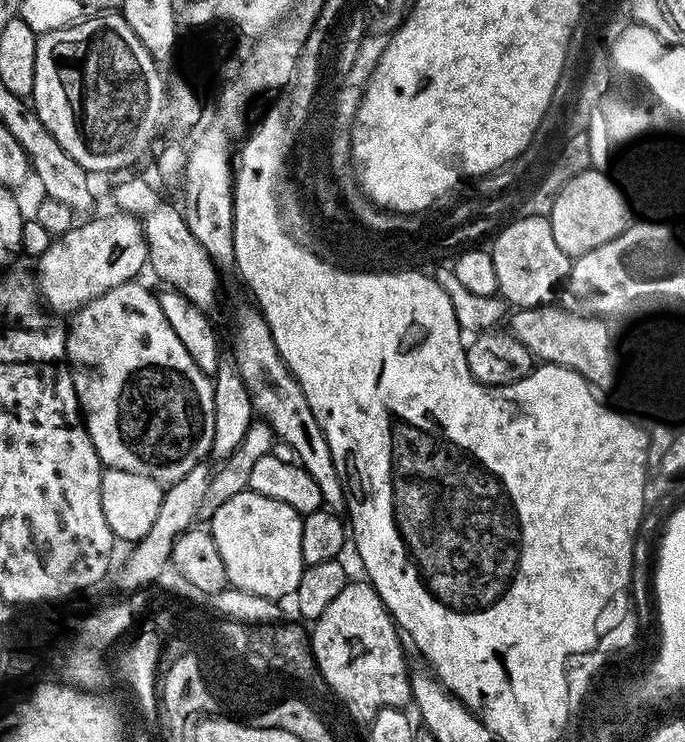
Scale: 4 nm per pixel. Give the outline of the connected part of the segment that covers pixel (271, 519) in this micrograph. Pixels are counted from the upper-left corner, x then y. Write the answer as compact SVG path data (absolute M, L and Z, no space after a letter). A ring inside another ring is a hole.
M251 490L239 492L230 498L230 502L222 502L222 506L218 506L210 521L210 531L218 546L218 554L222 554L222 562L226 562L231 587L277 602L283 601L283 596L291 597L296 593L306 567L302 558L302 517L286 506L286 502L266 498Z

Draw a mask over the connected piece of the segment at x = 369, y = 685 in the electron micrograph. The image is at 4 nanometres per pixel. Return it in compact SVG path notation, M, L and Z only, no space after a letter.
M359 579L349 582L342 590L342 594L338 594L338 598L334 598L334 602L330 602L326 610L322 610L322 614L311 625L310 635L312 653L316 665L320 668L321 681L326 688L328 684L329 690L344 703L345 710L354 719L371 722L383 708L403 709L404 703L407 705L411 701L412 677L408 662L404 658L404 648L400 645L402 636L397 629L396 621L392 619L382 598L378 598L378 594L367 579Z

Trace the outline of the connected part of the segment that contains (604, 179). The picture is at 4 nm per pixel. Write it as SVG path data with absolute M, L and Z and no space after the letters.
M589 170L570 178L570 182L566 182L558 194L548 216L548 224L552 227L554 242L558 242L558 250L575 258L618 238L618 234L625 232L630 223L627 199L629 197L625 189L607 171Z

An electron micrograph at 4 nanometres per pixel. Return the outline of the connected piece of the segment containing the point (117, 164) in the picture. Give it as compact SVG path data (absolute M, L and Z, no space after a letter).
M109 10L67 28L45 32L37 39L30 104L58 146L66 150L78 166L90 174L116 172L130 167L147 150L160 128L160 115L166 112L166 80L160 76L163 76L161 69L150 58L146 46L138 42L138 34L130 30L119 11Z

